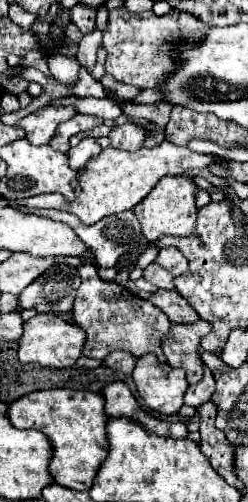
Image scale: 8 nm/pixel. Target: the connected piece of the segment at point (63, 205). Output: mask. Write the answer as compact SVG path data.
M164 139L162 143L158 143L154 147L142 147L134 153L108 147L96 159L92 159L92 163L88 163L88 167L84 167L78 173L80 195L74 201L66 201L62 195L48 193L48 195L40 195L40 197L32 197L32 199L20 199L18 203L24 203L24 207L68 211L68 213L74 213L76 217L80 217L80 221L84 225L94 225L102 217L134 209L142 201L142 197L146 197L164 175L184 175L188 169L202 169L212 163L216 163L216 155L194 153L188 147L174 145L170 139Z

